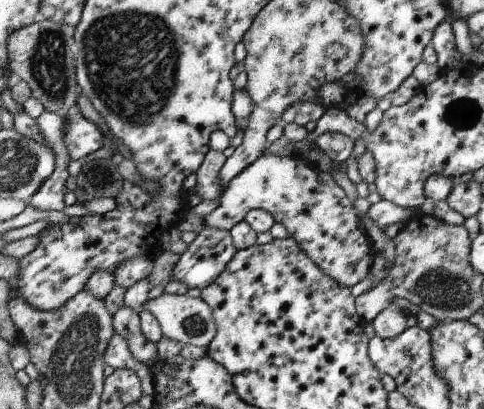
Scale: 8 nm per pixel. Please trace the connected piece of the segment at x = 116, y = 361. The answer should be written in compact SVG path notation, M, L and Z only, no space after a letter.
M118 334L111 337L111 345L106 349L105 360L110 367L114 367L115 370L119 369L131 369L137 373L143 375L142 386L145 392L152 393L152 375L148 366L142 366L140 362L137 362L129 350L129 343Z

